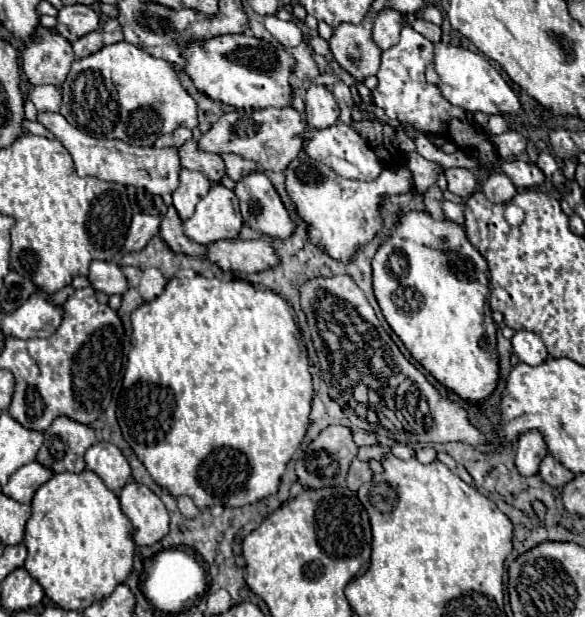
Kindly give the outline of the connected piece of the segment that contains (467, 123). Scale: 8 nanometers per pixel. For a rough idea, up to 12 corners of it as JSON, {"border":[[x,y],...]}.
{"border":[[404,26],[382,52],[374,102],[389,120],[456,144],[518,188],[536,164],[504,160],[468,112],[424,72],[434,44]]}

